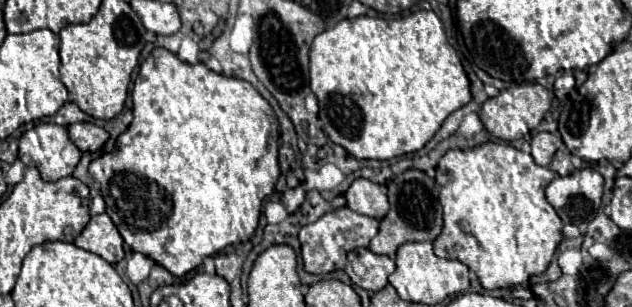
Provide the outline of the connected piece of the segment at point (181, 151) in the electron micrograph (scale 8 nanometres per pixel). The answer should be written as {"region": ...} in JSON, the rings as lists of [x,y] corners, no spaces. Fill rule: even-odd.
{"region":[[[154,48],[152,54],[142,62],[140,72],[134,80],[132,102],[134,102],[134,108],[132,108],[134,120],[132,120],[132,124],[128,126],[128,130],[124,134],[118,136],[116,148],[112,152],[102,154],[96,160],[92,160],[88,170],[94,176],[94,180],[100,182],[100,186],[102,186],[100,192],[106,200],[106,214],[110,214],[110,218],[114,218],[114,224],[118,226],[118,232],[122,234],[124,242],[134,252],[146,254],[156,264],[164,266],[172,276],[182,278],[188,272],[192,272],[194,268],[198,268],[204,258],[218,254],[226,246],[248,242],[254,236],[254,232],[258,228],[258,220],[260,220],[262,202],[264,202],[264,198],[268,198],[274,192],[276,180],[280,176],[280,166],[278,166],[278,120],[276,120],[276,114],[272,112],[272,106],[256,92],[256,88],[250,82],[240,80],[240,78],[232,78],[232,76],[224,76],[224,74],[216,74],[216,72],[208,70],[206,64],[202,64],[202,62],[198,62],[198,64],[180,62],[180,58],[172,52],[168,52],[166,48]]]}

